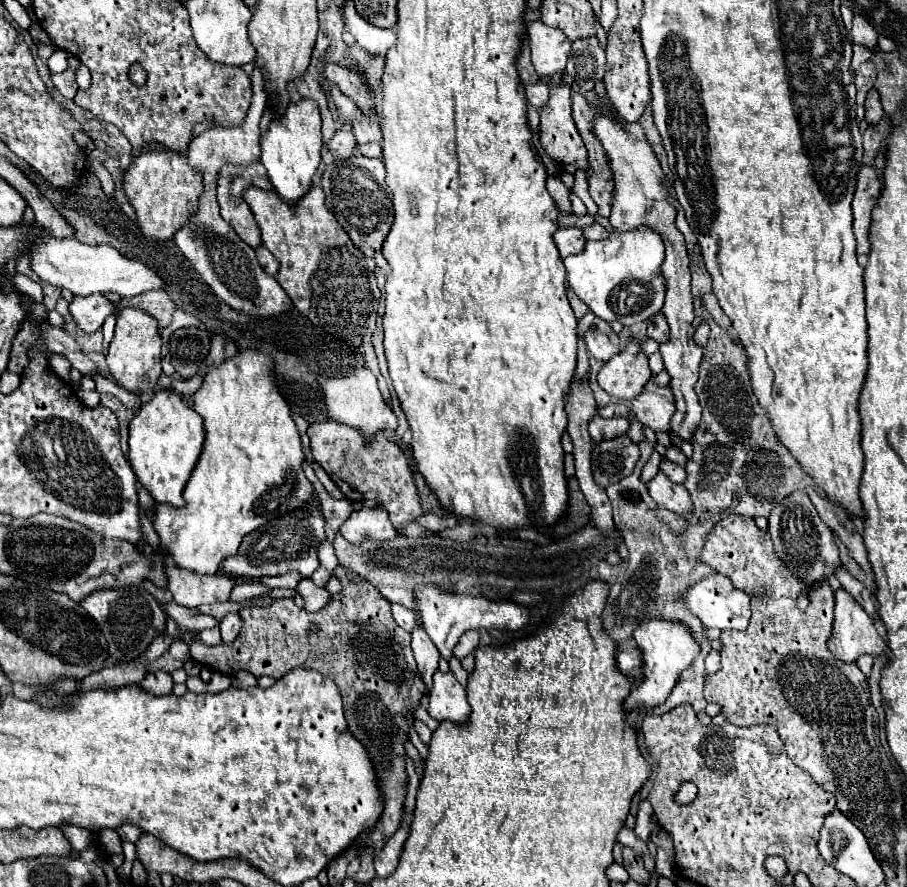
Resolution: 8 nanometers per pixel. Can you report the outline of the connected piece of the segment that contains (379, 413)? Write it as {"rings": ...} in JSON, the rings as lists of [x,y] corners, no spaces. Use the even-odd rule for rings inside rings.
{"rings":[[[367,368],[355,370],[343,378],[319,378],[319,382],[325,392],[327,414],[331,420],[361,430],[367,440],[371,440],[373,434],[377,434],[377,432],[387,432],[387,434],[395,432],[397,416],[389,408],[389,404],[383,400],[379,388],[377,388],[377,378]]]}

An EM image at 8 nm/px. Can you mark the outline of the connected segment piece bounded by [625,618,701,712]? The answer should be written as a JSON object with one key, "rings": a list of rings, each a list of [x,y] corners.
{"rings":[[[651,618],[649,622],[643,622],[635,630],[635,640],[637,646],[643,650],[643,682],[633,688],[629,698],[625,700],[627,712],[631,710],[641,710],[643,706],[655,708],[657,704],[663,704],[673,690],[679,674],[697,658],[701,644],[693,638],[693,632],[689,626],[683,622],[673,622],[673,620],[663,620],[663,618]]]}

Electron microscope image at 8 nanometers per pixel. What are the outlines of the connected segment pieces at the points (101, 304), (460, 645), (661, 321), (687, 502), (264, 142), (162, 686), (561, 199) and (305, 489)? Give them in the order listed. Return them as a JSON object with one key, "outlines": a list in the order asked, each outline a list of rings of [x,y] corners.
{"outlines":[[[[89,294],[89,296],[75,296],[69,304],[69,310],[75,316],[77,326],[83,332],[95,332],[101,328],[103,320],[115,312],[113,302],[107,300],[105,294]]],[[[467,630],[461,638],[459,638],[459,642],[457,642],[457,646],[453,648],[453,656],[455,658],[465,658],[467,654],[471,654],[473,652],[473,648],[479,644],[479,632],[477,630]]],[[[657,312],[653,318],[647,320],[647,336],[657,340],[659,344],[665,342],[665,338],[669,336],[669,326],[667,326],[667,320],[665,320],[663,312]]],[[[657,474],[649,484],[649,494],[655,502],[659,502],[659,506],[665,506],[667,510],[685,516],[693,512],[693,502],[691,496],[687,492],[687,488],[683,484],[673,484],[665,474]]],[[[301,98],[299,102],[289,102],[283,116],[271,120],[267,134],[261,136],[261,164],[267,168],[267,176],[281,198],[295,202],[311,186],[313,174],[321,162],[321,116],[319,106],[313,98]]],[[[151,672],[151,674],[145,676],[143,682],[139,682],[139,686],[149,690],[151,694],[163,696],[163,694],[171,694],[171,690],[173,690],[173,678],[167,672]]],[[[549,176],[549,178],[547,178],[547,190],[549,190],[549,194],[553,196],[553,200],[559,204],[559,210],[561,210],[561,212],[573,214],[573,210],[571,210],[571,200],[569,200],[571,190],[561,182],[559,176]]],[[[253,348],[239,350],[219,366],[209,366],[201,388],[193,394],[191,408],[203,418],[205,442],[183,492],[187,506],[155,506],[155,530],[161,536],[161,548],[183,568],[199,574],[215,574],[227,556],[237,554],[247,532],[253,532],[275,518],[275,512],[287,514],[313,500],[313,484],[303,472],[305,454],[301,452],[301,438],[291,418],[291,408],[275,384],[273,368],[271,356]]]]}

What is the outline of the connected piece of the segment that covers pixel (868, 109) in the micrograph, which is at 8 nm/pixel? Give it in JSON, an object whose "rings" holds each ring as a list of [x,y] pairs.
{"rings":[[[873,88],[873,90],[869,90],[869,94],[865,98],[865,120],[869,124],[877,124],[881,118],[883,118],[883,108],[879,102],[879,94]]]}

